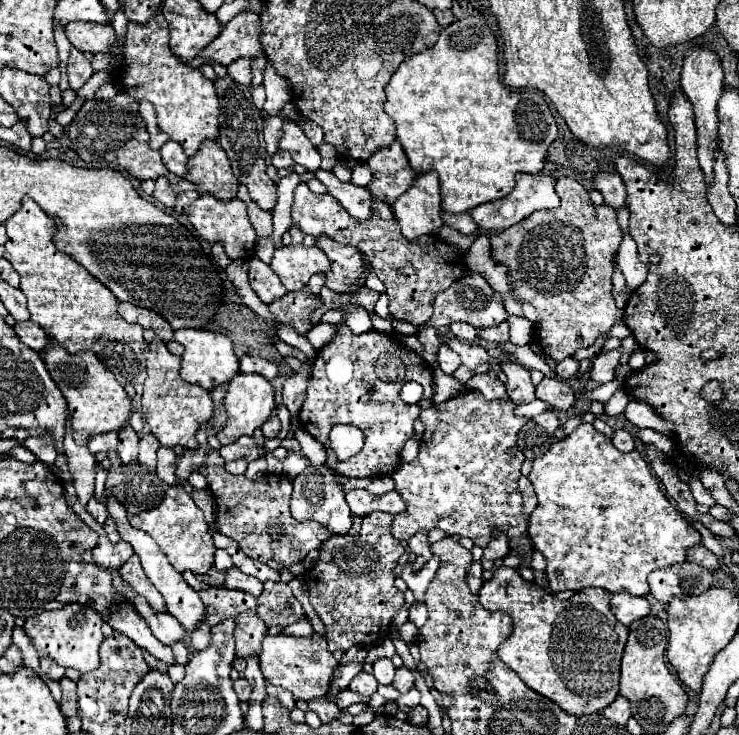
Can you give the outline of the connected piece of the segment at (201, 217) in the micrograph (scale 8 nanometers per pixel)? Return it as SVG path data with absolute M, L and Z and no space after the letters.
M201 195L195 203L191 203L189 211L187 211L189 223L195 227L195 231L199 233L199 237L203 241L207 241L209 245L213 243L221 243L225 247L225 253L231 259L249 259L253 257L255 251L255 243L257 243L257 235L253 225L249 223L247 217L247 205L241 199L231 199L231 201L217 201L213 195Z

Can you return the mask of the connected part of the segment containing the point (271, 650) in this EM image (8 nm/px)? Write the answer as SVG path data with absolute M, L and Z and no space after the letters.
M315 633L311 637L291 637L291 635L267 635L263 639L261 649L261 671L265 679L271 685L279 685L283 689L289 689L295 697L295 701L313 701L319 697L325 697L329 693L329 683L333 669L339 665L339 661L329 653L327 641L323 635Z

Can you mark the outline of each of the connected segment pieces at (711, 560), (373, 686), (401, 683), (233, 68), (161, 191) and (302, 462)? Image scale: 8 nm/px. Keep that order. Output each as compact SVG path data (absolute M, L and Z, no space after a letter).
M705 545L693 547L693 549L687 553L687 561L697 563L697 565L707 567L707 569L717 569L717 567L719 567L719 559L717 559L709 549L705 549Z
M365 671L357 673L357 675L353 677L351 685L349 685L349 689L351 689L351 691L361 693L361 695L373 695L373 693L377 691L377 687L379 687L377 679L375 679L371 673L365 673Z
M403 665L403 667L397 669L393 687L395 687L399 693L407 693L407 691L413 687L413 681L415 681L415 673Z
M239 59L231 65L227 65L227 75L237 81L239 85L249 85L251 83L251 59Z
M159 177L157 183L155 183L155 193L153 193L153 197L155 197L159 203L163 203L167 209L173 209L177 193L171 189L171 185L169 185L169 181L167 181L165 177Z
M291 453L291 455L283 461L283 473L285 473L289 479L295 479L295 475L301 475L307 465L309 465L309 461L307 461L303 455Z

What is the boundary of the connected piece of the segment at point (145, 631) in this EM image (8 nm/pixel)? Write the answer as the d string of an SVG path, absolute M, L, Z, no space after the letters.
M113 605L113 613L115 617L111 617L111 627L119 633L125 633L135 645L139 645L141 649L149 651L155 659L167 663L167 665L173 665L175 663L175 657L173 657L173 651L171 647L163 645L153 633L151 629L147 627L147 623L143 621L143 617L131 607L131 605Z

